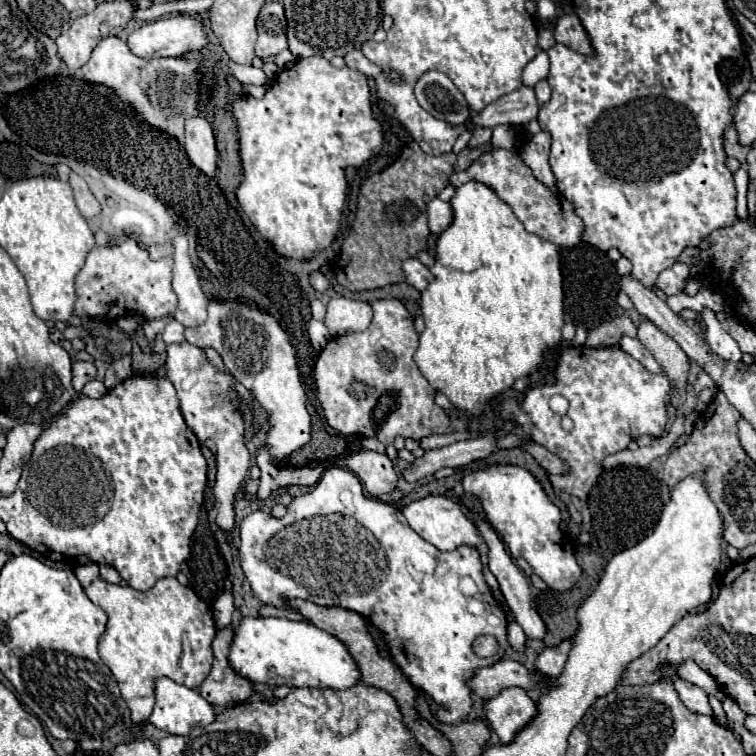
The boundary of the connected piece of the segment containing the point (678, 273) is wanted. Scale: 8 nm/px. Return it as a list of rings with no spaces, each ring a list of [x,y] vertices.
[[[674,263],[672,267],[664,269],[656,281],[656,287],[660,287],[666,295],[676,295],[684,291],[686,283],[690,279],[690,269],[686,263]]]

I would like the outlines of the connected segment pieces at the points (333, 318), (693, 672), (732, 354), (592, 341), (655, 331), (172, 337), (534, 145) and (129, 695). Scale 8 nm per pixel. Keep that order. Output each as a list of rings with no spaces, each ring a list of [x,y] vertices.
[[[342,295],[332,297],[326,305],[326,317],[324,325],[328,327],[332,337],[364,331],[372,321],[372,307],[370,303],[346,299]]]
[[[684,661],[680,665],[676,665],[676,677],[678,679],[684,679],[692,685],[698,685],[700,689],[704,689],[708,695],[724,701],[726,693],[722,691],[722,687],[714,681],[714,677],[710,677],[704,669],[700,669],[694,661]]]
[[[706,307],[702,311],[702,319],[706,323],[706,345],[708,345],[708,351],[712,355],[718,355],[724,361],[740,361],[742,359],[742,351],[740,351],[738,343],[728,335],[728,331],[720,325],[720,321],[716,319],[716,313]]]
[[[616,317],[610,323],[602,323],[600,327],[592,329],[588,333],[586,345],[594,347],[594,349],[602,349],[602,347],[610,347],[610,345],[618,345],[618,341],[628,335],[628,337],[636,337],[636,325],[628,319],[628,317]]]
[[[650,321],[640,323],[638,339],[662,365],[664,375],[670,379],[670,403],[675,408],[680,407],[686,399],[688,369],[690,369],[688,355],[672,337],[668,337]]]
[[[170,321],[166,325],[166,329],[162,331],[162,339],[164,339],[166,345],[168,343],[180,343],[180,341],[184,341],[184,325],[178,323],[178,321]]]
[[[546,131],[528,137],[520,149],[520,157],[524,159],[526,165],[530,165],[534,177],[540,179],[544,185],[556,189],[556,179],[548,165],[548,153],[550,153],[550,137]]]
[[[172,577],[160,579],[148,591],[96,579],[86,587],[86,593],[88,599],[108,615],[98,651],[104,665],[116,677],[122,699],[130,709],[130,719],[134,723],[130,729],[132,737],[142,737],[154,709],[156,679],[168,677],[190,689],[198,689],[210,673],[214,661],[212,641],[216,637],[212,611],[190,587],[182,587]]]

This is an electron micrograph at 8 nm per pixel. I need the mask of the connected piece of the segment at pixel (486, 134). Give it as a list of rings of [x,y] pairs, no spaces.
[[[476,127],[474,129],[474,135],[470,139],[470,147],[480,147],[480,145],[486,145],[492,137],[492,129],[490,127]]]

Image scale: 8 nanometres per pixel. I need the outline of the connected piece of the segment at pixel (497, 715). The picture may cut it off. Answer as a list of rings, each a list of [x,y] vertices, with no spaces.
[[[510,687],[504,689],[496,699],[490,699],[484,705],[484,713],[502,745],[508,745],[514,741],[516,733],[536,717],[538,709],[524,689]]]

